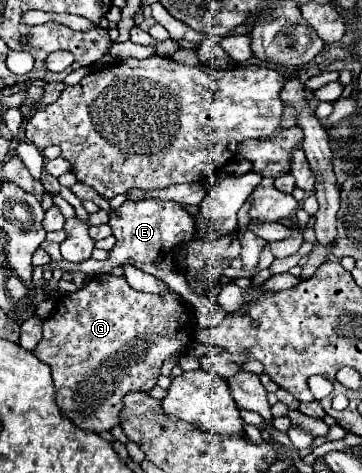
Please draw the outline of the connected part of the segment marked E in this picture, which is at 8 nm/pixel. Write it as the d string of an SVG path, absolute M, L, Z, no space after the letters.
M144 198L144 200L128 200L116 210L110 212L110 222L108 226L112 228L112 234L116 236L116 244L112 248L109 257L104 261L90 258L80 264L68 264L66 260L54 262L46 268L62 268L62 270L82 270L86 274L108 274L112 268L122 266L122 264L132 264L142 272L148 272L162 280L168 288L178 292L182 298L192 307L193 322L196 329L214 328L220 324L226 316L226 312L216 304L212 304L206 296L199 296L190 290L186 284L186 278L178 272L172 256L174 246L188 242L196 234L196 220L186 212L186 208L178 202L170 200L158 200L158 198Z

